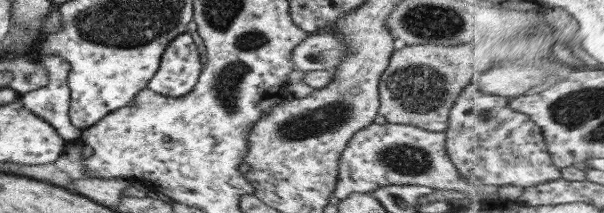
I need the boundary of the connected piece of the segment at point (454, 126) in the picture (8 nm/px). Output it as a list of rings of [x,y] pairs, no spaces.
[[[467,85],[465,91],[462,91],[454,101],[448,119],[448,128],[445,131],[446,153],[459,175],[467,179],[469,183],[473,183],[474,186],[481,183],[488,190],[517,185],[527,189],[563,178],[562,171],[553,161],[543,126],[539,125],[530,115],[513,108],[510,104],[512,100],[513,98],[500,96],[493,87]]]

